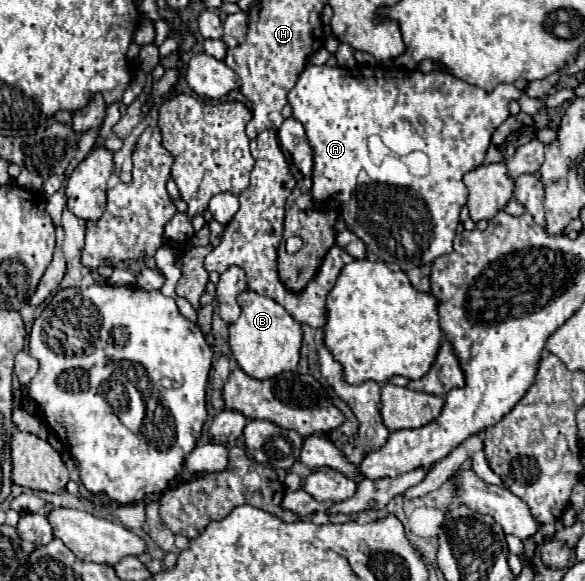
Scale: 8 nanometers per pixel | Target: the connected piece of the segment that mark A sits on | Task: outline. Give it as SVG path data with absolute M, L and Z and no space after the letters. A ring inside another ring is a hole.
M310 64L298 78L296 86L290 90L288 94L288 102L294 110L294 118L300 120L306 128L306 136L310 140L310 146L314 150L314 170L312 170L312 180L314 180L314 186L312 186L312 198L316 202L328 202L328 200L334 200L338 202L340 206L340 220L344 220L348 224L348 228L360 236L368 248L368 256L374 256L378 254L378 260L384 260L386 264L394 264L398 266L400 270L408 272L416 266L422 266L422 264L432 264L434 258L442 256L442 254L448 254L452 252L452 240L454 240L454 234L456 234L456 226L458 226L458 214L460 214L460 208L466 204L466 196L468 196L468 190L462 182L462 176L466 172L470 172L472 168L478 168L482 162L484 162L484 156L486 156L486 148L490 144L490 138L492 138L492 132L494 128L498 128L506 118L508 118L508 100L518 100L520 98L520 90L514 86L514 84L498 84L492 92L484 92L482 88L476 88L468 82L462 82L462 80L456 80L452 74L446 74L446 72L430 72L430 74L422 74L420 70L390 70L390 68L382 68L382 66L358 66L358 68L330 68L330 66L314 66ZM384 130L400 130L402 138L398 140L398 148L394 150L396 154L410 154L414 150L422 150L428 160L430 160L430 172L428 176L408 176L406 180L398 180L398 182L390 182L390 180L384 180L384 174L376 176L376 178L368 178L368 180L362 180L362 184L358 182L358 176L360 176L360 170L364 168L364 154L368 154L368 138L372 134L380 136L382 142L384 142Z

